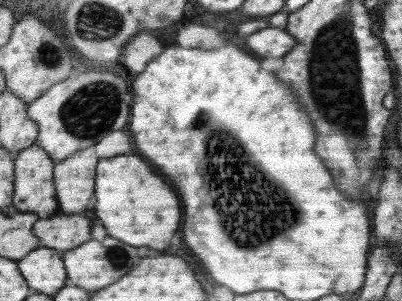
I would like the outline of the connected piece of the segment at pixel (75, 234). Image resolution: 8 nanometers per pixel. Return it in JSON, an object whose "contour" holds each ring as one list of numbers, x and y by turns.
{"contour":[[55,215,39,218,34,226,34,233,39,243,45,247,55,248,59,253,67,251,91,239,91,219,85,215]]}

